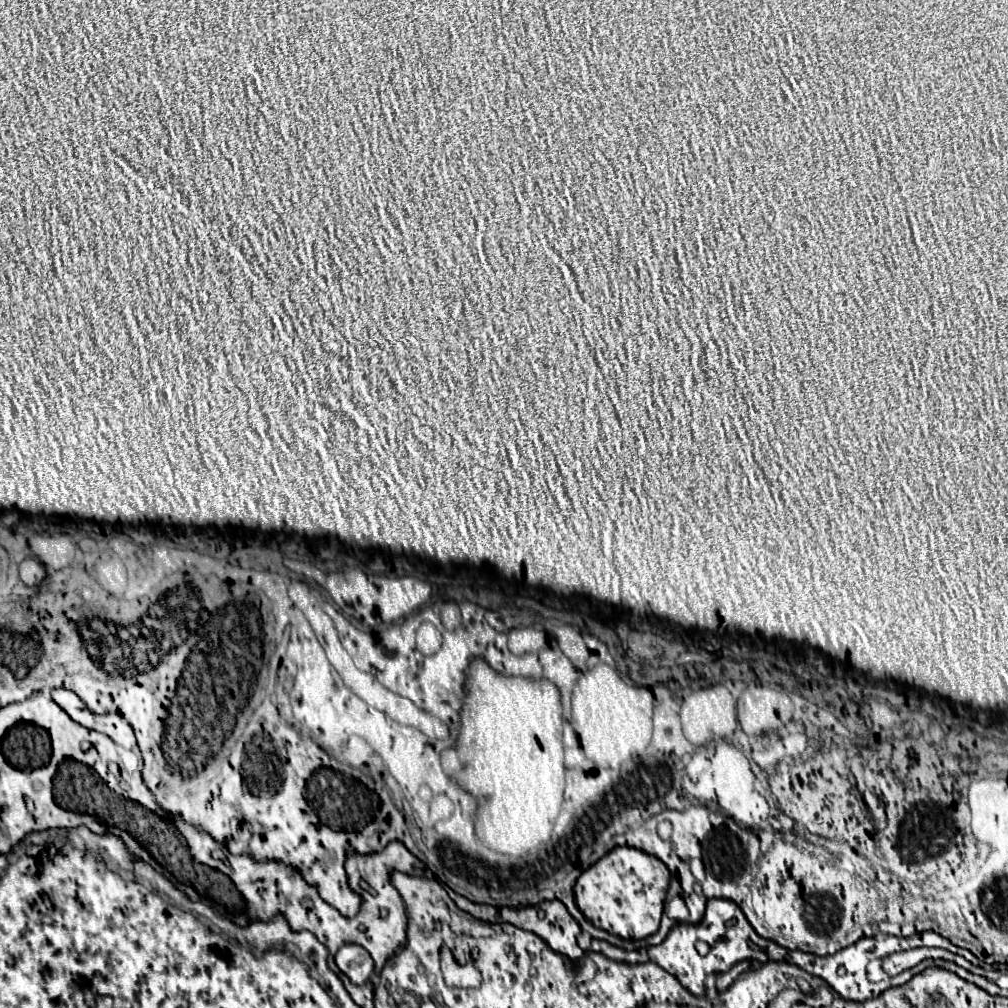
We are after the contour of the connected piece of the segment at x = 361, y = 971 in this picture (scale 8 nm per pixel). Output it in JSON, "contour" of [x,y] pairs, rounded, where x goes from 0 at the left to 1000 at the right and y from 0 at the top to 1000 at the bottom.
{"contour":[[[340,938],[332,947],[332,955],[352,977],[364,975],[370,965],[368,947],[356,938]]]}

